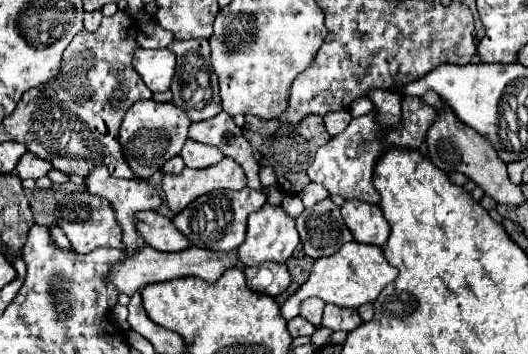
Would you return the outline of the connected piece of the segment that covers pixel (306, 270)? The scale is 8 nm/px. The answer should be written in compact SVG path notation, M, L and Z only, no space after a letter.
M298 245L296 251L294 251L294 255L292 255L292 259L286 263L286 265L288 265L288 271L290 271L290 275L292 275L292 283L290 283L290 287L288 287L282 295L276 297L276 301L278 301L280 305L284 305L284 303L286 303L286 297L292 297L292 295L296 293L296 289L302 287L302 283L304 283L304 281L308 279L308 275L310 275L312 263L314 263L314 261L312 261L308 255L304 255L302 245Z

